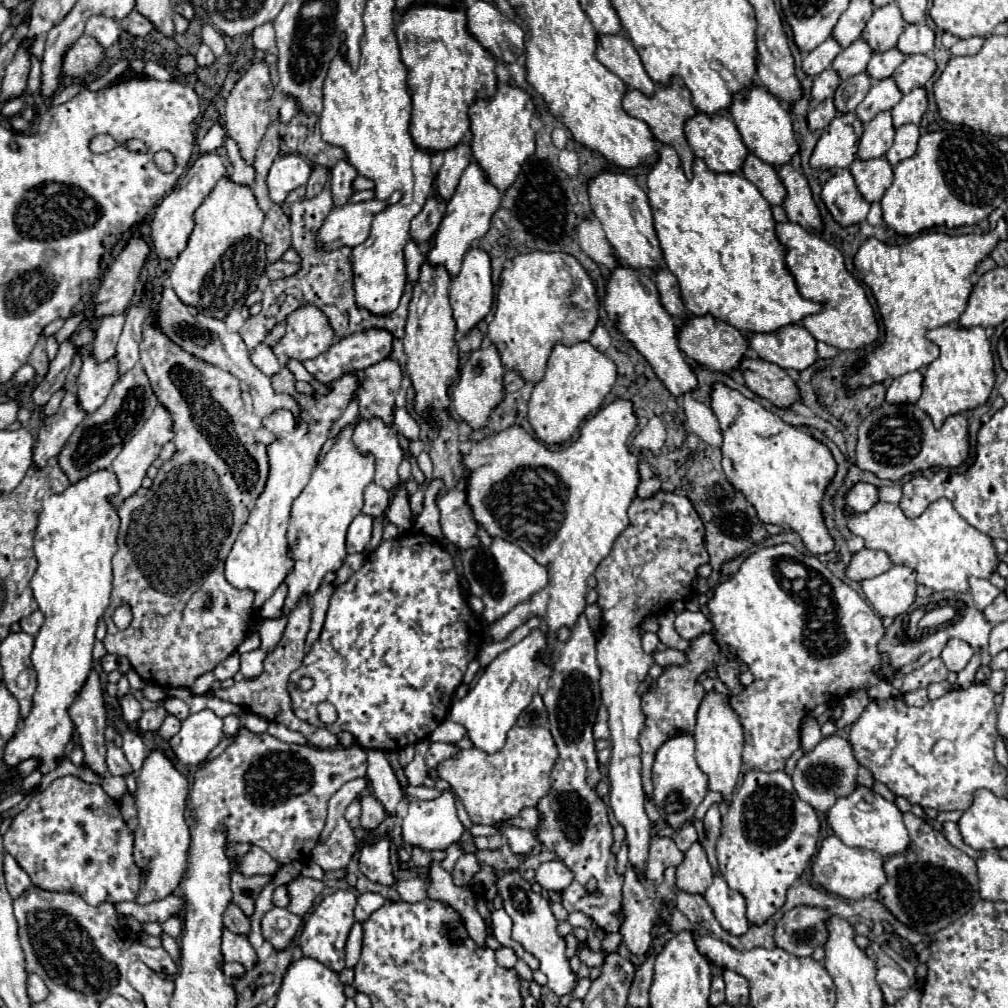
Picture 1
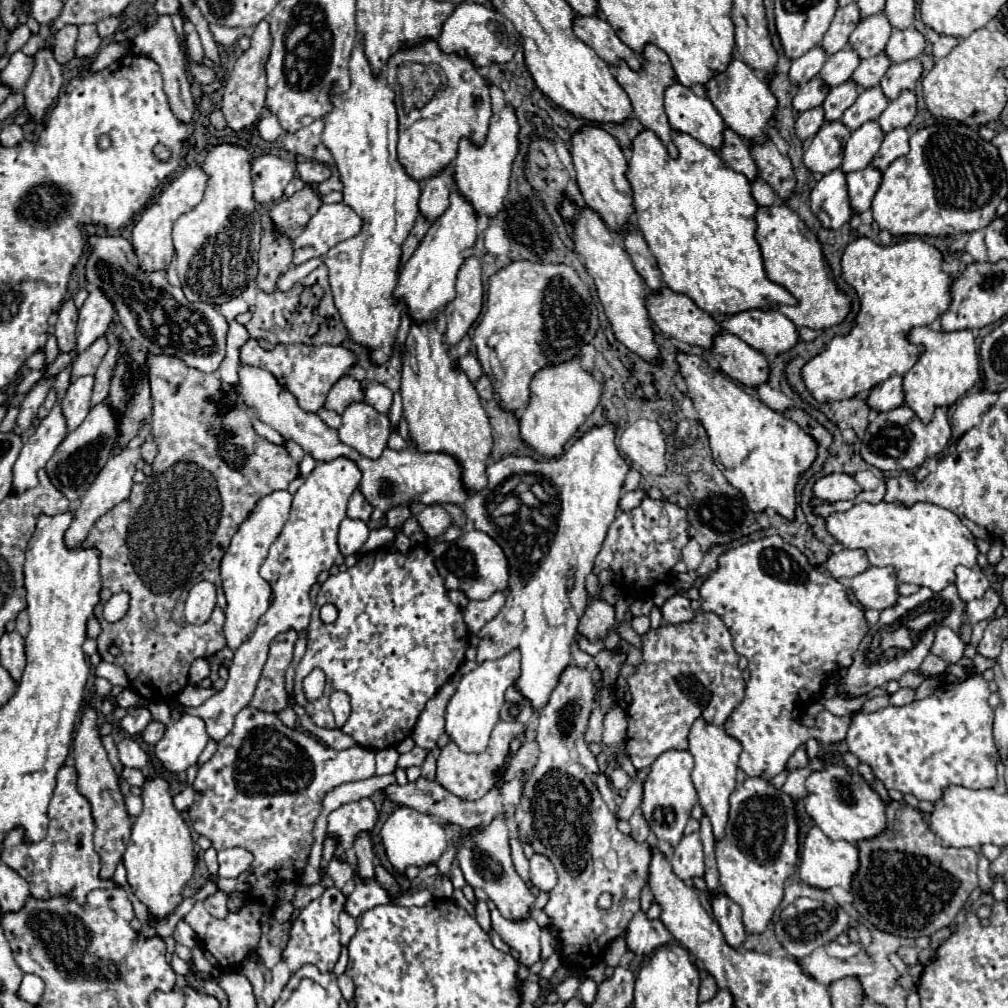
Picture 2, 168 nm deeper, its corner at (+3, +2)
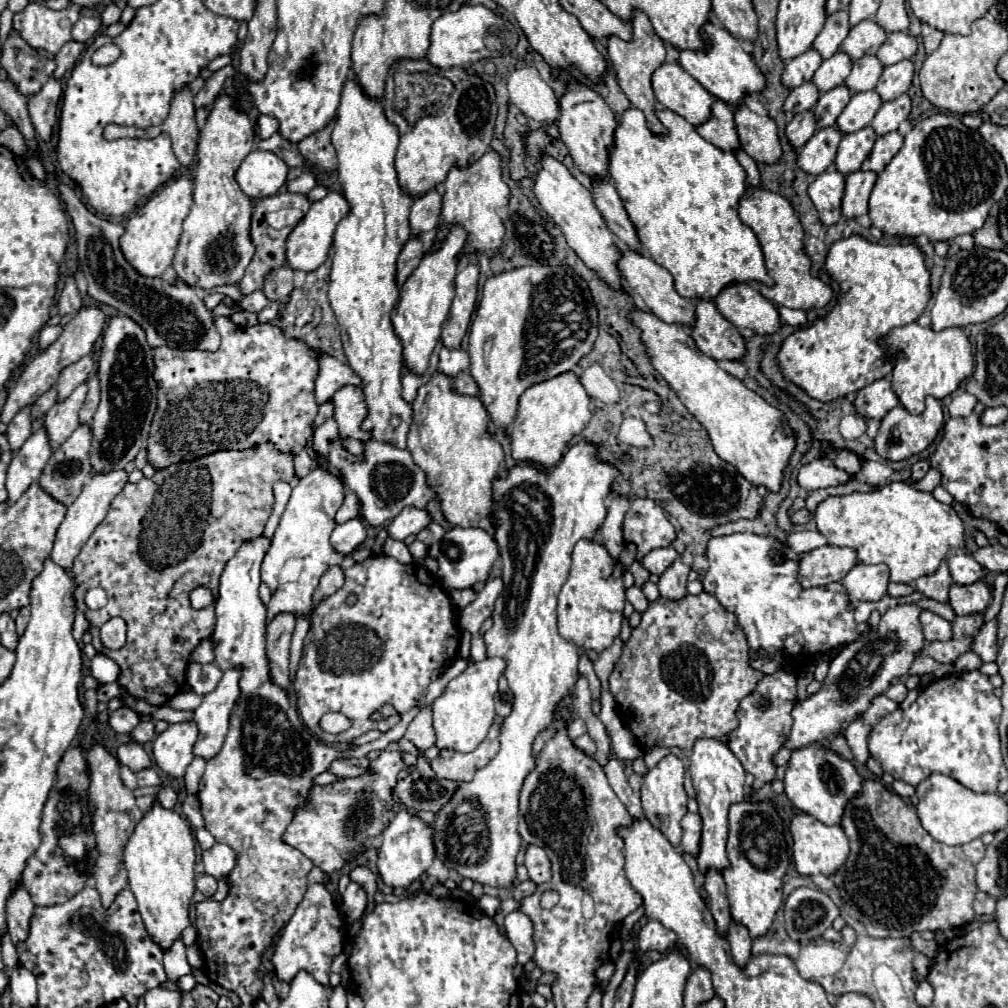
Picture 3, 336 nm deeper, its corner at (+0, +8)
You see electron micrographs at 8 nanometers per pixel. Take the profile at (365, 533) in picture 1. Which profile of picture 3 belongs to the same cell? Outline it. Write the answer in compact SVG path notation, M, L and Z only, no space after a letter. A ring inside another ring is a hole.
M353 518L345 524L335 526L335 530L331 534L331 546L335 548L335 552L341 552L347 556L363 544L365 536L367 536L367 532L365 532L363 522L359 518Z

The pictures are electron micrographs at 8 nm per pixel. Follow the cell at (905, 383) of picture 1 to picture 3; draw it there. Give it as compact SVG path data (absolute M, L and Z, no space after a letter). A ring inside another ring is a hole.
M889 378L875 380L873 384L861 388L853 402L857 414L861 414L863 418L873 418L873 420L881 420L897 404L899 404L899 400L891 392Z

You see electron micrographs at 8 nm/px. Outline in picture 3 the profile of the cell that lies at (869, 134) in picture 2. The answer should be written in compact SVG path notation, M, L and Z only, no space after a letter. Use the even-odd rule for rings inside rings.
M871 126L861 128L859 132L853 132L853 134L845 134L841 138L841 144L839 144L839 150L837 150L835 168L843 176L857 172L861 168L863 160L869 156L875 140L877 140L877 134L873 132Z

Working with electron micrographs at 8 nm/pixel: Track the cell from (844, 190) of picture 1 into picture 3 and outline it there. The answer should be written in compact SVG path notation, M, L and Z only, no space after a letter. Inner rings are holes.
M829 168L829 172L819 174L809 184L809 198L815 204L819 212L819 220L825 226L835 224L841 218L841 198L845 190L845 176L839 174L835 168Z

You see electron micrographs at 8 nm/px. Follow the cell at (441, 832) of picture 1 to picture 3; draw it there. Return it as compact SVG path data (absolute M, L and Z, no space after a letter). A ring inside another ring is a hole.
M399 810L383 832L383 842L377 858L377 870L381 882L391 888L407 890L411 882L421 878L421 874L431 866L433 860L435 860L435 846L431 844L431 826L411 816L407 810Z

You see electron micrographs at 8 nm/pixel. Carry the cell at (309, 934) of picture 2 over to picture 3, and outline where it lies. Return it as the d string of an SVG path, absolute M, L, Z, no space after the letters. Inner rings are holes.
M311 884L297 906L291 920L281 930L281 936L275 944L275 952L271 956L273 972L281 982L291 982L297 972L305 970L311 974L319 984L329 984L329 968L335 956L343 952L343 938L345 938L345 924L335 908L333 896L325 890L323 884Z

